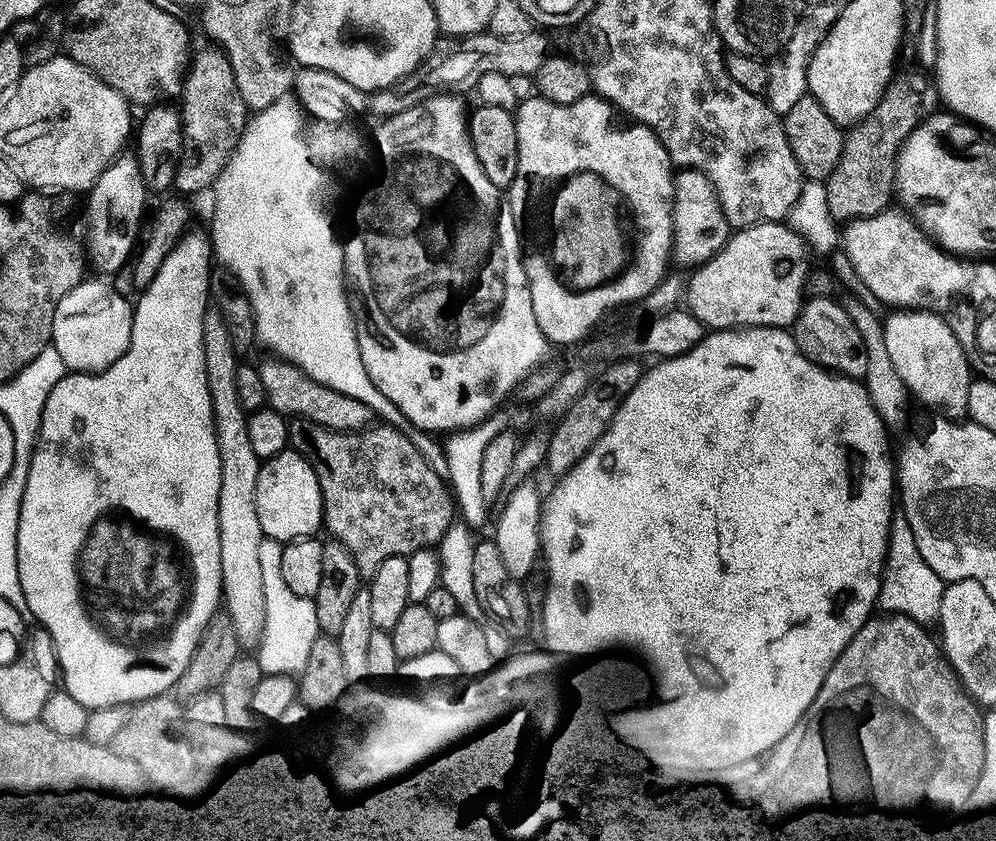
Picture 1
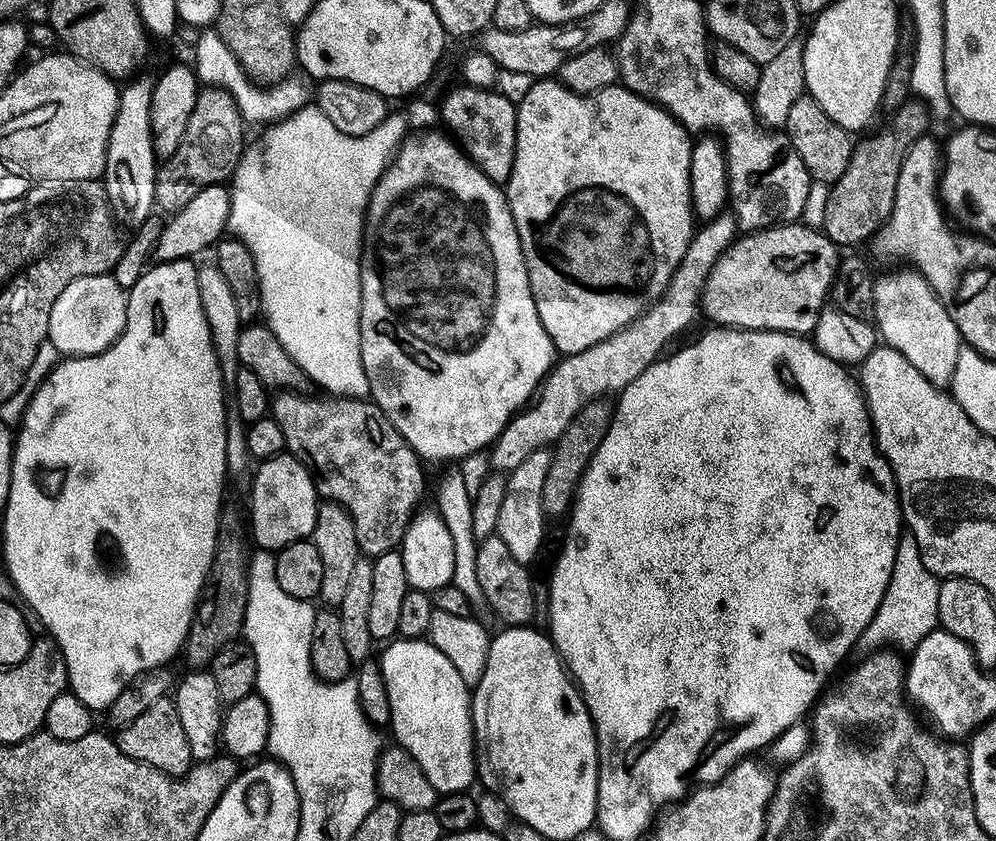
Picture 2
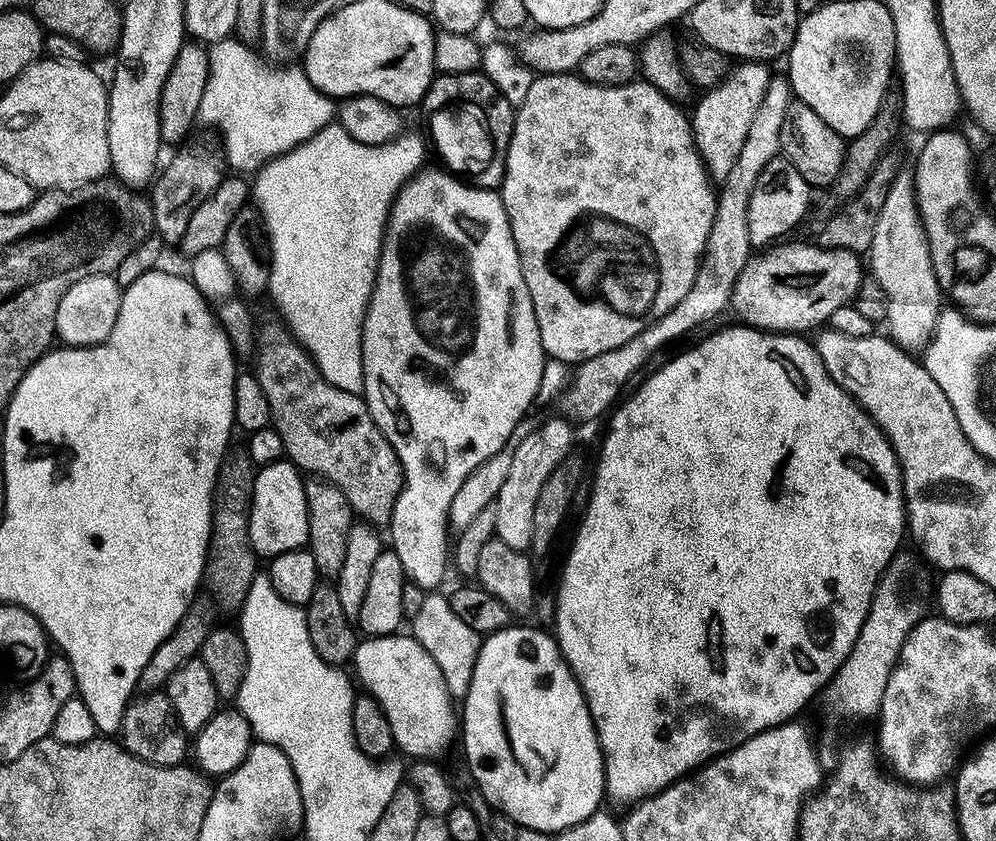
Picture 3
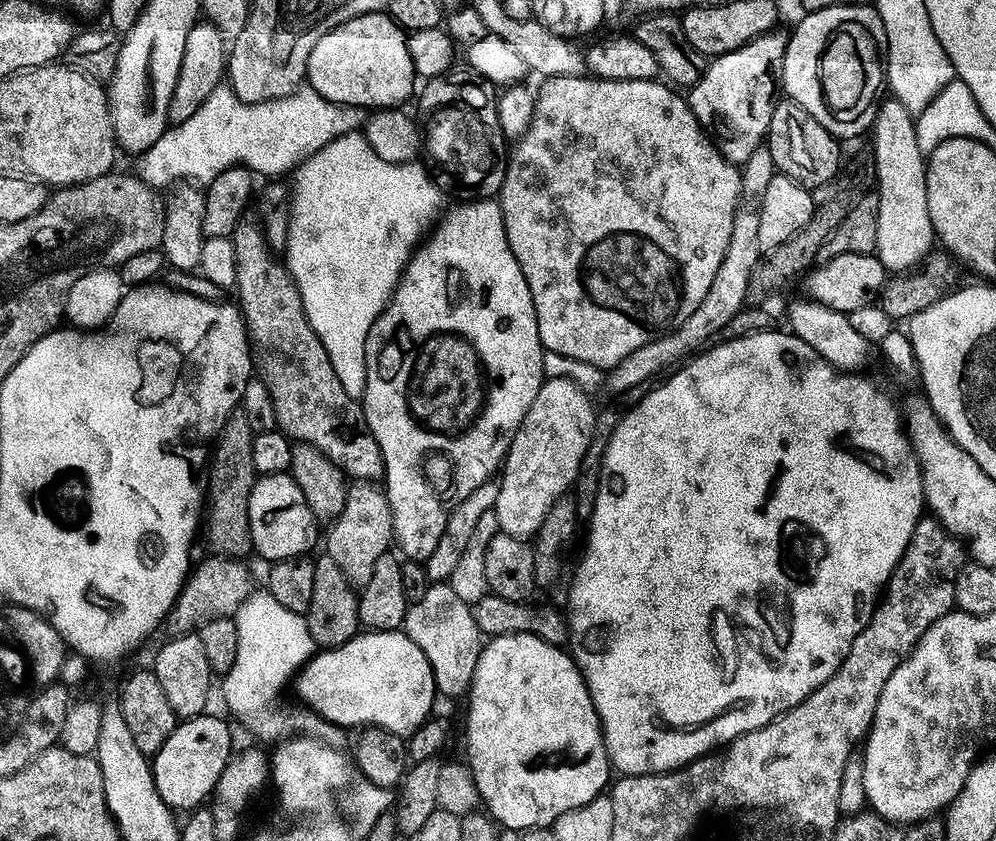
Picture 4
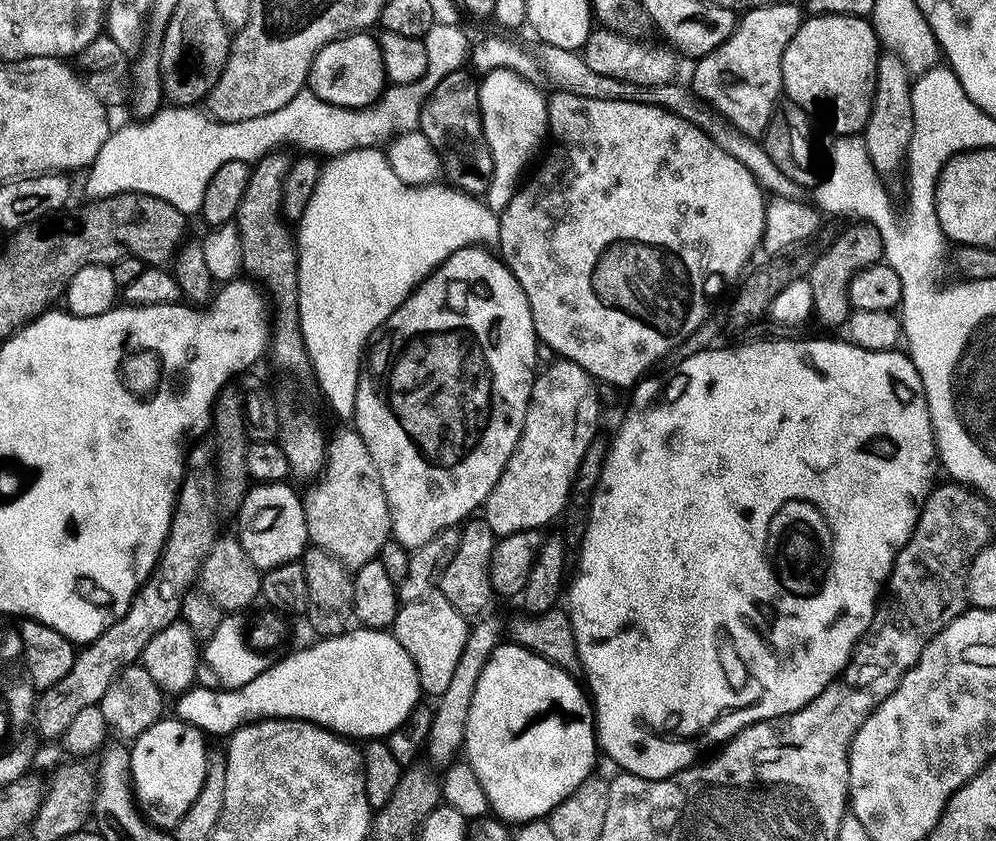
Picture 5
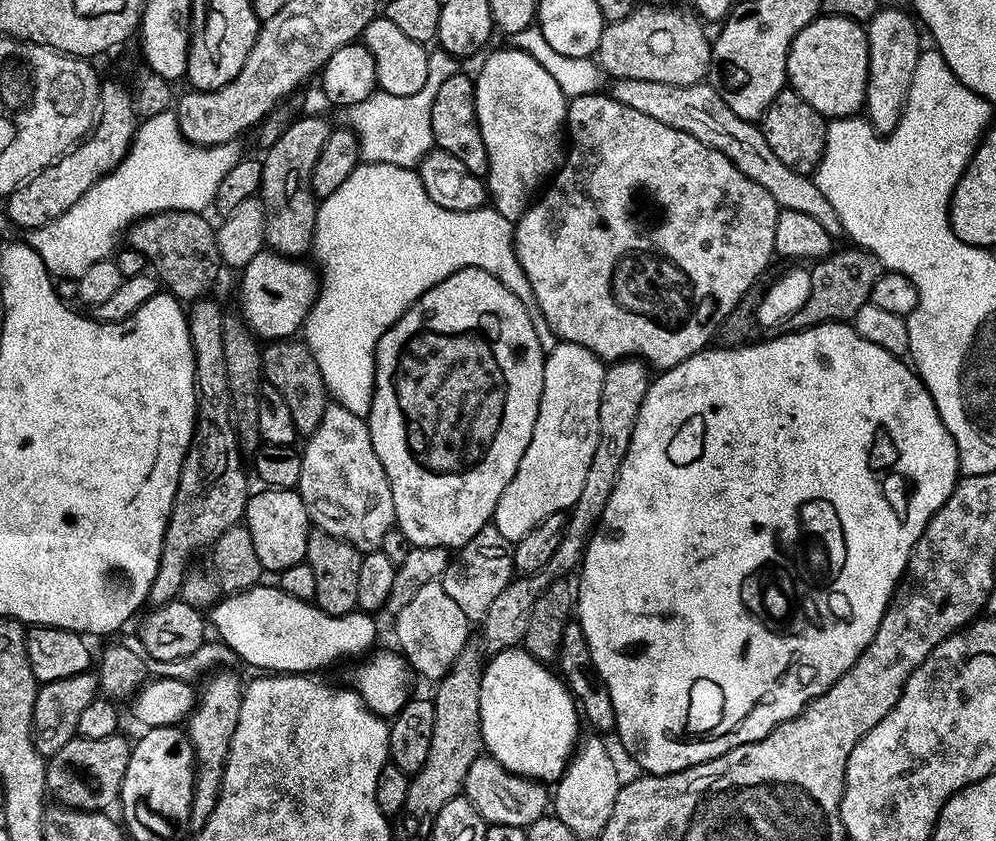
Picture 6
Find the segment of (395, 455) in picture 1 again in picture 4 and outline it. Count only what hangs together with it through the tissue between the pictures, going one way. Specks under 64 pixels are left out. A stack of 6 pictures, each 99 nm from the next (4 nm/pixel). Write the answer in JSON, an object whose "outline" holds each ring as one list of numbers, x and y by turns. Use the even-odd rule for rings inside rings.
{"outline":[[245,214,232,231,230,237,234,246,234,262,236,263,236,291,240,313,244,315,244,329,248,331,248,342,252,354,255,375,270,390,270,402,274,402,276,426,289,440,304,441,312,444,344,471,345,477,357,480,379,481,384,474,384,455,364,423,364,410,360,400,350,398,346,390,342,390,342,382,338,374,334,374,334,366,330,362,330,354,326,354,326,346,314,334,310,322,306,318,306,310,302,306,302,298,298,286,292,280,287,267,275,260,273,249,264,240,264,231,260,229,260,221,255,215]]}

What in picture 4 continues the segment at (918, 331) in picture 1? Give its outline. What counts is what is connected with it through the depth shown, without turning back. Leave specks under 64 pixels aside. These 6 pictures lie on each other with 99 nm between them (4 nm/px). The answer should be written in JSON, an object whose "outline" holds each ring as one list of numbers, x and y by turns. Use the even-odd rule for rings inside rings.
{"outline":[[888,98,881,103,876,110,876,118,870,129,870,137,872,136,872,153,871,159,876,166,876,175,874,177,875,183,880,184,880,197,875,201,878,206,878,238,876,239,876,250,874,255,883,262,885,269,889,273,895,274,906,272,908,269,915,268,928,252,934,248,934,233,932,230,932,223,930,222,930,210,928,209,928,199,926,198,926,154,918,146,918,138,916,137,916,122,913,113,906,110,906,106,902,106,902,102,898,102,894,98]]}

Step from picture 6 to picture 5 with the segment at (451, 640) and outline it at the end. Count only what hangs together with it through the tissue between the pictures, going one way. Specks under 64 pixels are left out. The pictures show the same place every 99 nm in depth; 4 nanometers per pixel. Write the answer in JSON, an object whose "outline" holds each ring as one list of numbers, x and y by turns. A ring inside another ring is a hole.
{"outline":[[433,594,409,604,401,603,390,631,402,650,410,654,418,670,420,691,425,697,435,698,442,694,442,690,446,690,446,685,458,666,458,658,462,658,469,627,465,616,454,610,454,606,450,606,450,602,446,602,442,595]]}

